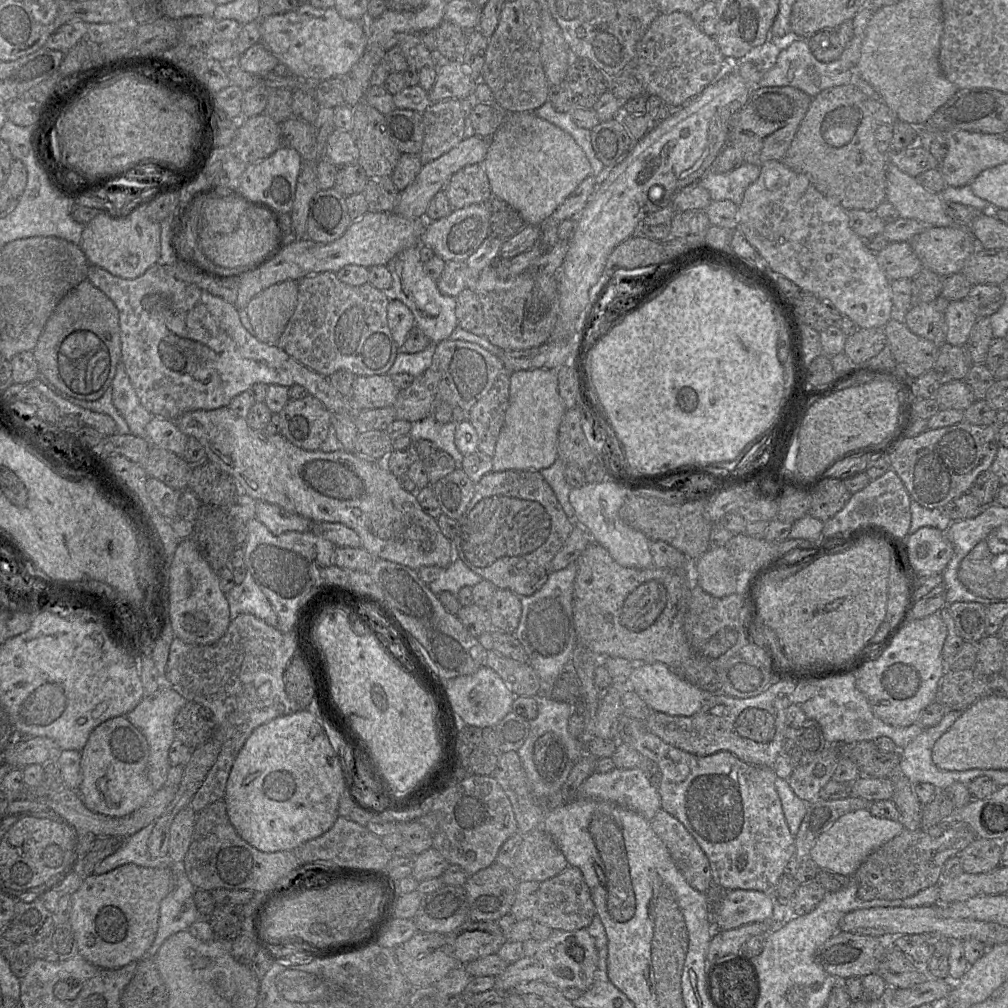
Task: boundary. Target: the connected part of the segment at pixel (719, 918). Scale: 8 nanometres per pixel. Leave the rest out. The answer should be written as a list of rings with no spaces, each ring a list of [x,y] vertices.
[[[731,890],[716,912],[716,929],[731,930],[746,924],[770,920],[773,908],[773,897],[764,892]]]

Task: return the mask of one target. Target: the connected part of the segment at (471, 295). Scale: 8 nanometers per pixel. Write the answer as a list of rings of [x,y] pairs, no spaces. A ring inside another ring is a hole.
[[[466,287],[455,300],[458,326],[477,336],[484,336],[483,310],[474,290]]]

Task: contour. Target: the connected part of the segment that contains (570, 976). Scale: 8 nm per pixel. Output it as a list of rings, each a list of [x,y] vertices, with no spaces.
[[[553,929],[548,939],[539,942],[539,947],[534,957],[542,964],[544,969],[542,981],[560,991],[577,988],[586,992],[593,985],[599,957],[595,940],[587,929],[574,931]]]

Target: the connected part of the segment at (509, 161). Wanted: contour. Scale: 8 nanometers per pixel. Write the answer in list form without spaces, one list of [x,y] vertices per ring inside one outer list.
[[[533,112],[507,113],[498,129],[489,138],[489,149],[483,161],[492,195],[498,197],[516,211],[526,224],[539,226],[559,207],[577,186],[592,173],[590,162],[573,137]]]

